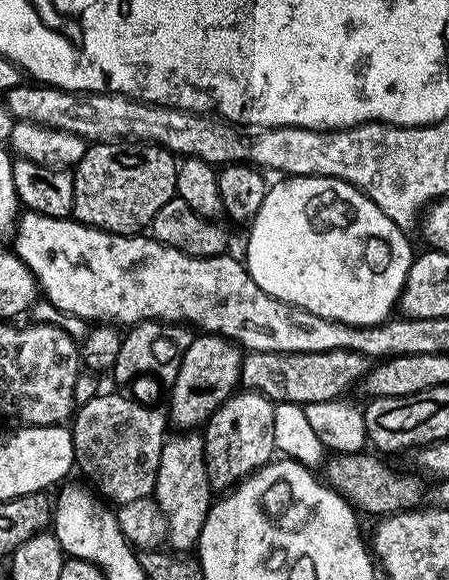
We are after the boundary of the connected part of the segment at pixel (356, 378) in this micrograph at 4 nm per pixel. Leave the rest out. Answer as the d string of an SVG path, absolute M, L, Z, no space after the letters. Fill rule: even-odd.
M323 350L322 352L250 352L241 361L242 389L263 394L278 404L299 405L342 399L349 387L360 385L371 367L370 357L355 350Z

